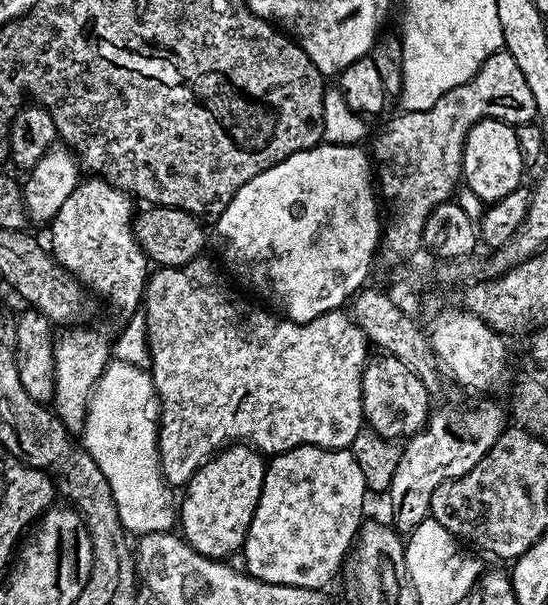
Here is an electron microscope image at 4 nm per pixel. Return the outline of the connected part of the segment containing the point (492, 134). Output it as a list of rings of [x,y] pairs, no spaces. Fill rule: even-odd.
[[[485,118],[468,132],[462,157],[464,186],[471,189],[485,204],[499,202],[508,192],[519,189],[522,182],[524,159],[520,152],[518,131],[509,122]]]

